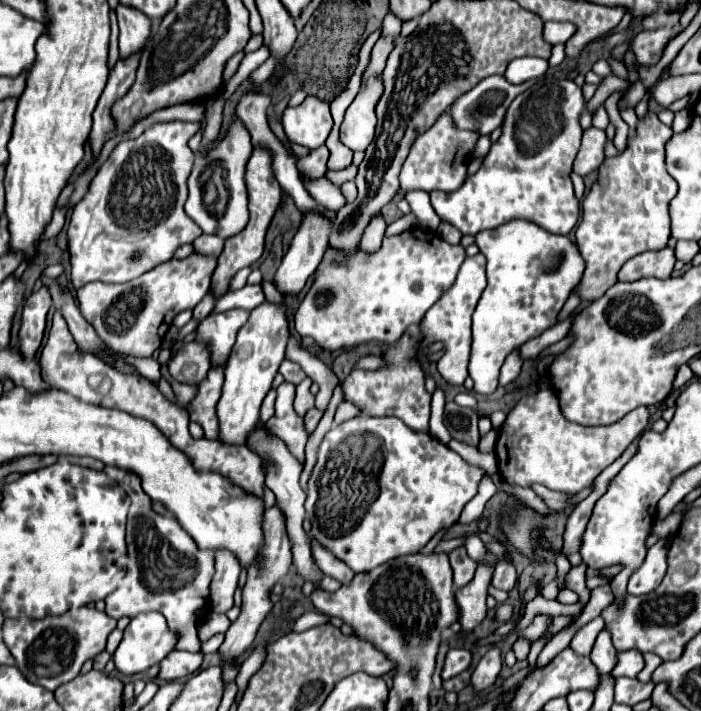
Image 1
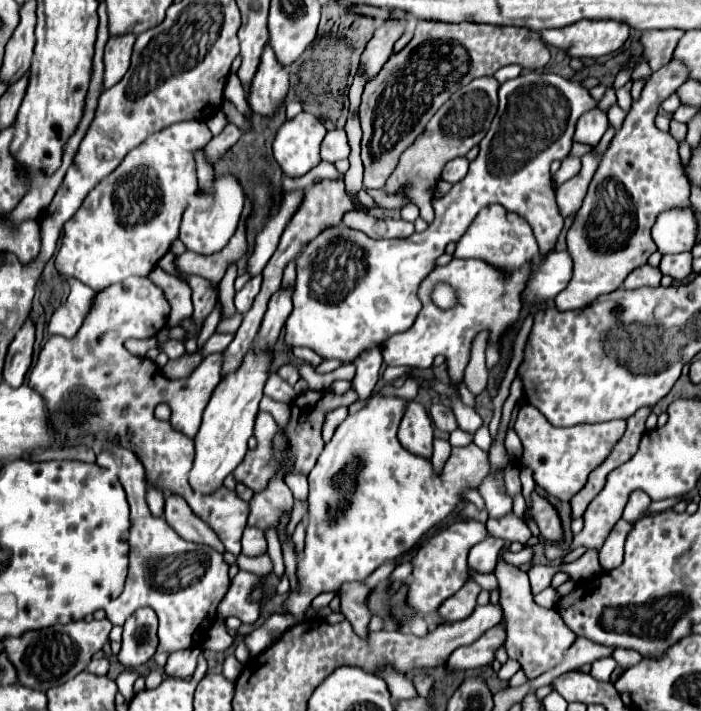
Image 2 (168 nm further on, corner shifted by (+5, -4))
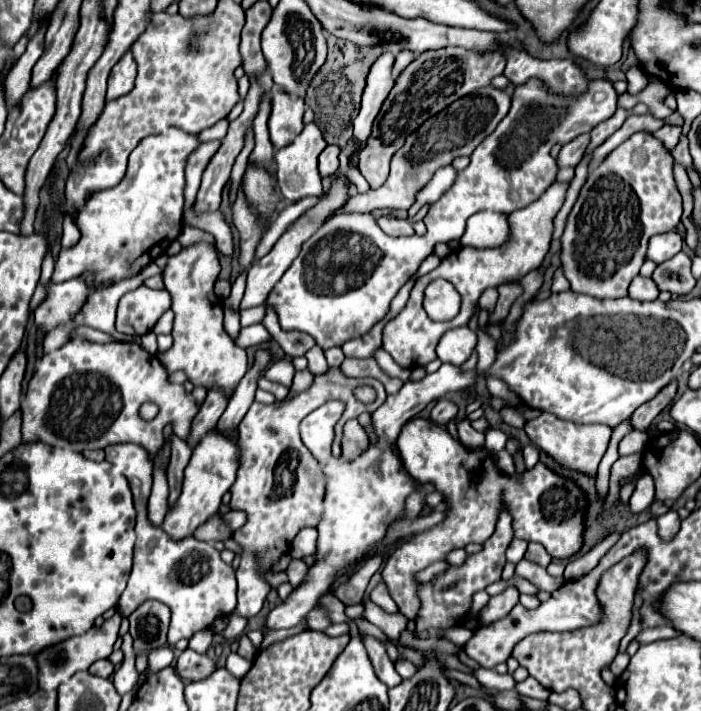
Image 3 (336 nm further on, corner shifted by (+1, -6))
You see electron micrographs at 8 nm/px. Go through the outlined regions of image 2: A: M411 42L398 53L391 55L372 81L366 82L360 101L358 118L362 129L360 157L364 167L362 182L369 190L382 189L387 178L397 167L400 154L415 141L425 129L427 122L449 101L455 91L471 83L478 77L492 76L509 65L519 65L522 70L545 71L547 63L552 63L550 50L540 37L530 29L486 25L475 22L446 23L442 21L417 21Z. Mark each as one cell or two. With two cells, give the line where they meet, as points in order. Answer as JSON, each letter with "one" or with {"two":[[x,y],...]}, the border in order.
{"A":"one"}

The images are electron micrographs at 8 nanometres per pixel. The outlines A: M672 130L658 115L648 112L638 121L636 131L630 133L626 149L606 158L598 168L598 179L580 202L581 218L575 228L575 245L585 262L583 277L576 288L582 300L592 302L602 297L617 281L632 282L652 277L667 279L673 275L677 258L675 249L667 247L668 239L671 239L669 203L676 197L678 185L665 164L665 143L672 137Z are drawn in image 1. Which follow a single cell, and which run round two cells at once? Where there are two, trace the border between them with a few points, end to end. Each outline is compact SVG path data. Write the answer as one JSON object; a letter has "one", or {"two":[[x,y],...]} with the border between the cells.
{"A":{"two":[[666,246],[640,252],[632,256],[616,273],[617,280]]}}

